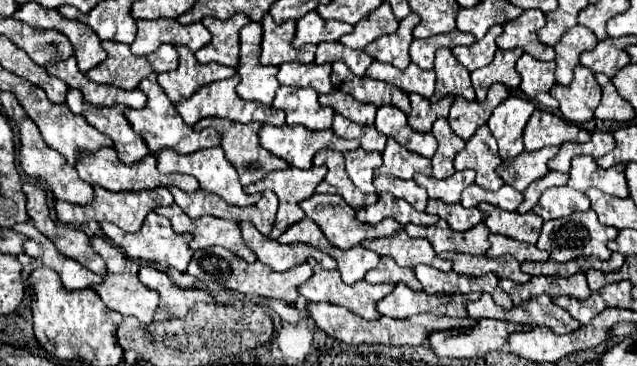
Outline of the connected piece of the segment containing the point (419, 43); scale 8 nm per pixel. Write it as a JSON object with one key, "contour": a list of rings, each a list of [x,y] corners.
{"contour":[[[435,35],[429,39],[415,39],[411,43],[411,61],[417,63],[421,69],[433,67],[433,55],[443,45],[443,37]]]}

